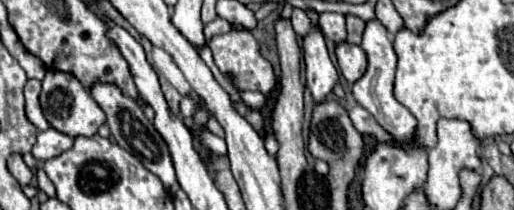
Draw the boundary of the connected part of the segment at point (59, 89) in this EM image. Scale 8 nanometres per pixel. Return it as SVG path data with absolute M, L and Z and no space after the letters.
M46 71L46 77L42 79L40 105L42 105L46 121L54 129L70 137L92 137L98 133L100 125L106 121L104 111L98 107L92 95L84 91L84 87L80 87L80 81L74 75L68 75L64 71Z

